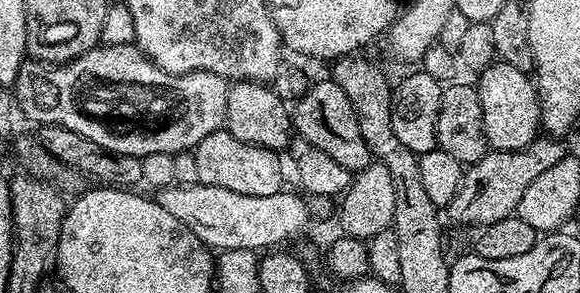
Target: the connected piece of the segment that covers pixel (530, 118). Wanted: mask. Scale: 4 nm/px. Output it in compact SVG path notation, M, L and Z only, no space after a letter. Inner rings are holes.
M500 60L480 71L475 85L479 92L479 104L483 104L483 132L489 141L489 150L515 152L527 148L539 137L541 102L537 99L537 87L528 73L513 68Z

